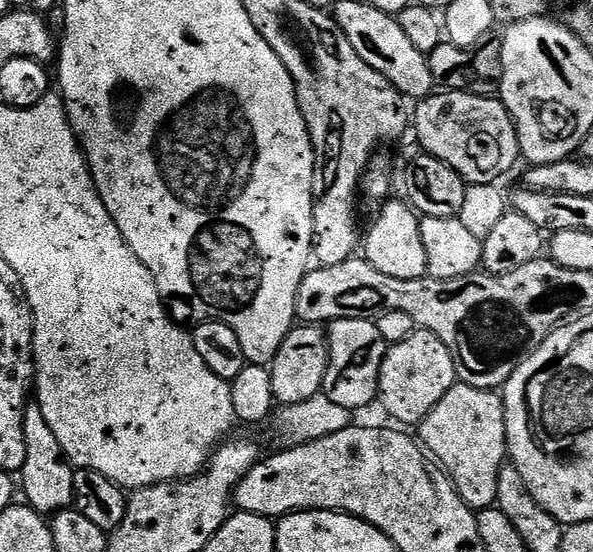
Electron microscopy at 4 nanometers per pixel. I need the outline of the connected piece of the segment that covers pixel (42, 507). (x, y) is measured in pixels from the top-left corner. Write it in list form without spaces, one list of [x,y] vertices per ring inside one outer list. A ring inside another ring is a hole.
[[[35,403],[25,407],[25,426],[23,435],[27,443],[27,459],[19,474],[19,489],[25,492],[24,500],[32,509],[42,515],[60,513],[74,504],[73,482],[74,466],[66,457],[59,439],[55,439],[55,431],[47,427],[47,419],[43,419],[43,411]]]

